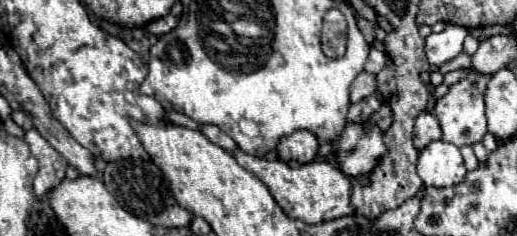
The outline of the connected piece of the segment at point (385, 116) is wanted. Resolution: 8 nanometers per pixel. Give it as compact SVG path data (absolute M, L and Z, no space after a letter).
M384 103L368 121L370 123L376 123L376 125L380 125L380 129L388 131L388 127L392 125L392 109L390 109L390 105Z

